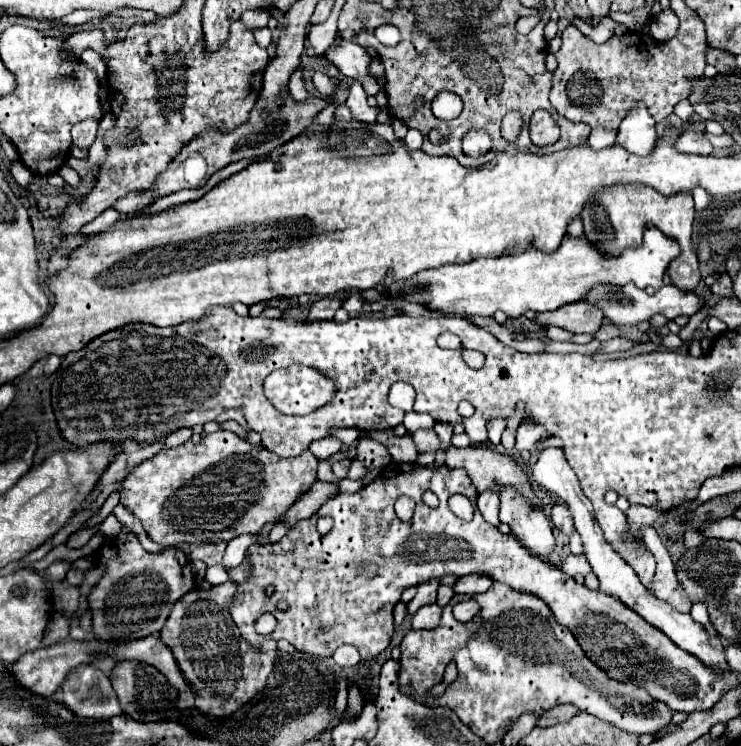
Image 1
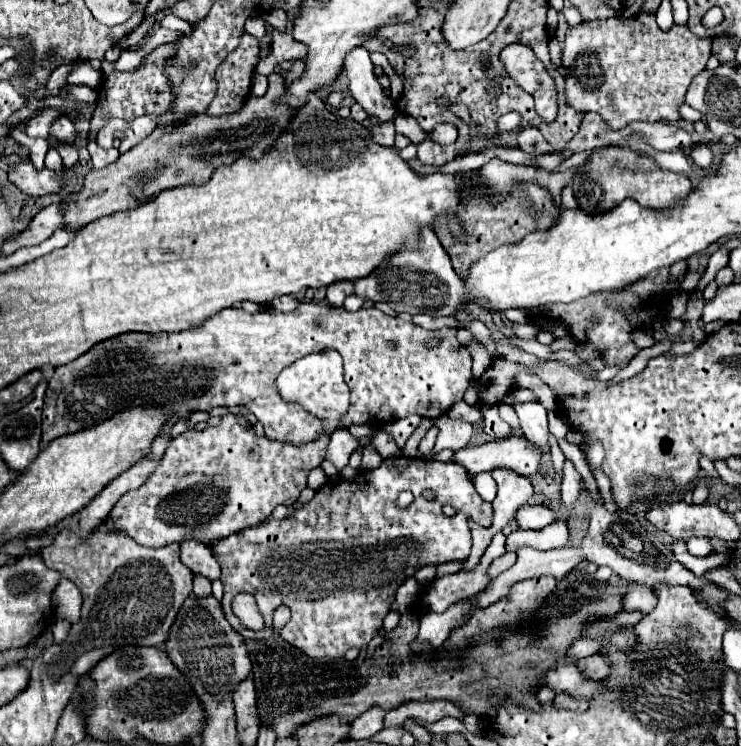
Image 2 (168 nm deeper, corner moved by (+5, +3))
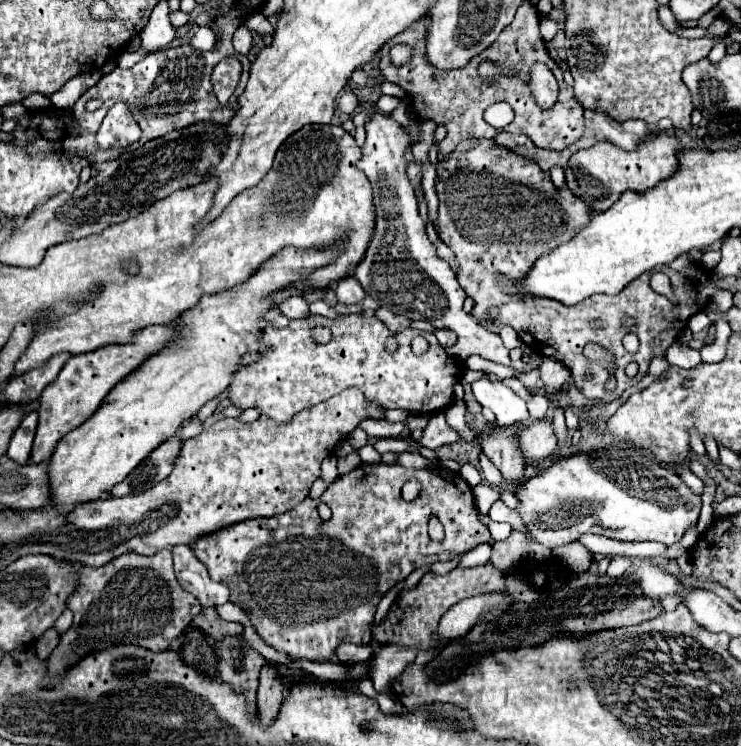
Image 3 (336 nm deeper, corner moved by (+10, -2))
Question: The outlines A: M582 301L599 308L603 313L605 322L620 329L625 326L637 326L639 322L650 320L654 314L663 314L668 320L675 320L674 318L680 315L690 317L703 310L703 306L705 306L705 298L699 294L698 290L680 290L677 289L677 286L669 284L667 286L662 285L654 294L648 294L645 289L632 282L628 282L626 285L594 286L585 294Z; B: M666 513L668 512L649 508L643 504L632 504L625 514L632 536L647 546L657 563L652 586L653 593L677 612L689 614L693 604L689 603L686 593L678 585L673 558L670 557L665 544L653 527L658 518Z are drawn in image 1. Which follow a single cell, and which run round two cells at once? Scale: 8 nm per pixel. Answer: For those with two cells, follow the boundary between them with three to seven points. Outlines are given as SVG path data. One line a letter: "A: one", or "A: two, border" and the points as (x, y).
A: one
B: two, border (652, 525), (643, 525), (640, 528), (638, 533), (641, 540)

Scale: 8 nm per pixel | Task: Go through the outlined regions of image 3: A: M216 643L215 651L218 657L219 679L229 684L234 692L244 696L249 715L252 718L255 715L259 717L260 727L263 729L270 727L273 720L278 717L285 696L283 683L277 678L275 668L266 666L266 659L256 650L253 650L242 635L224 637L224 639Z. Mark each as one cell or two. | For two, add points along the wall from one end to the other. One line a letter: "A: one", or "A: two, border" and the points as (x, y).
A: two, border (265, 666), (258, 672), (256, 714)

